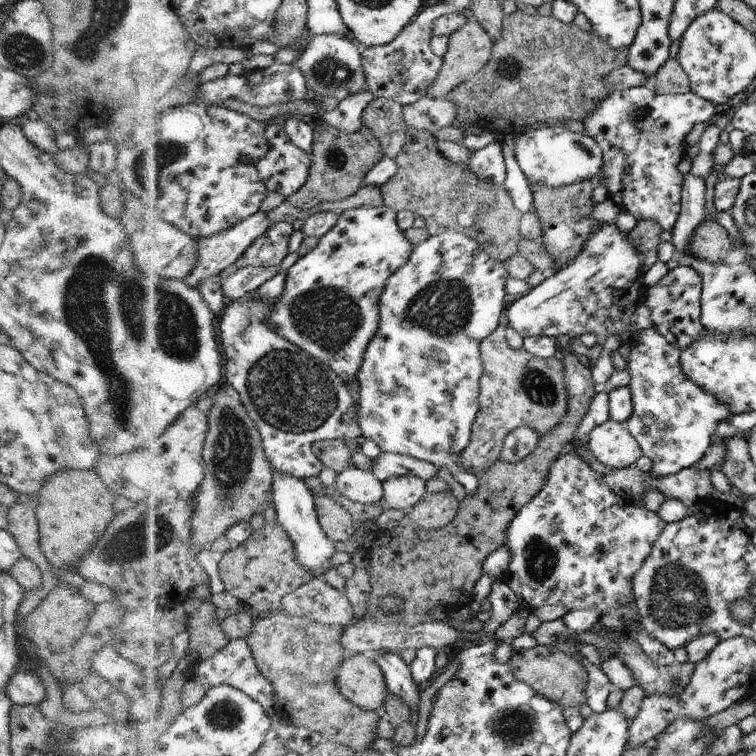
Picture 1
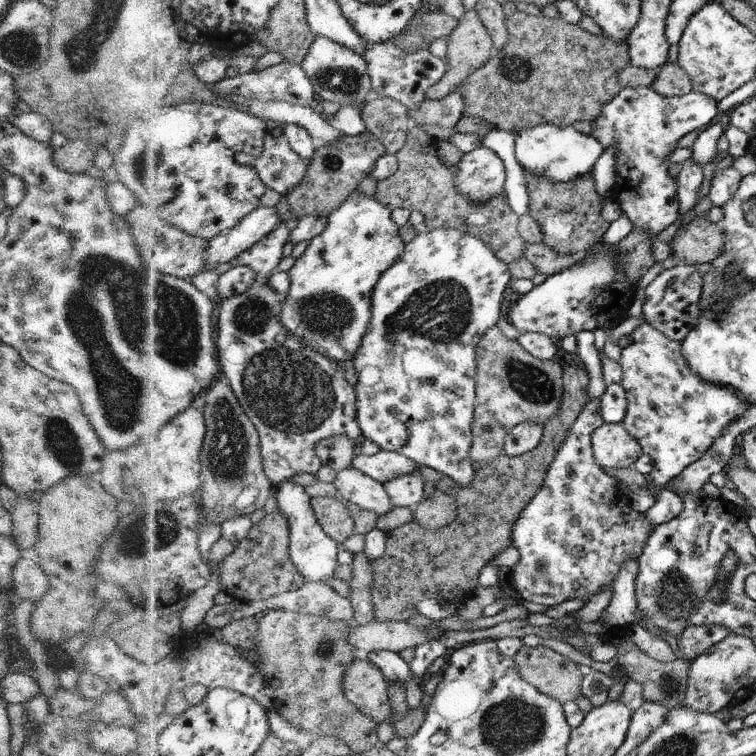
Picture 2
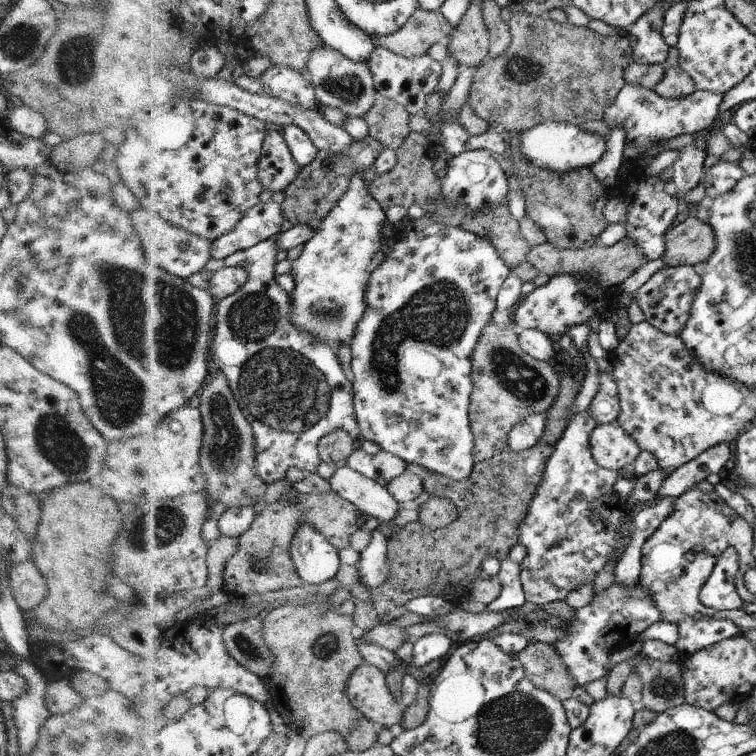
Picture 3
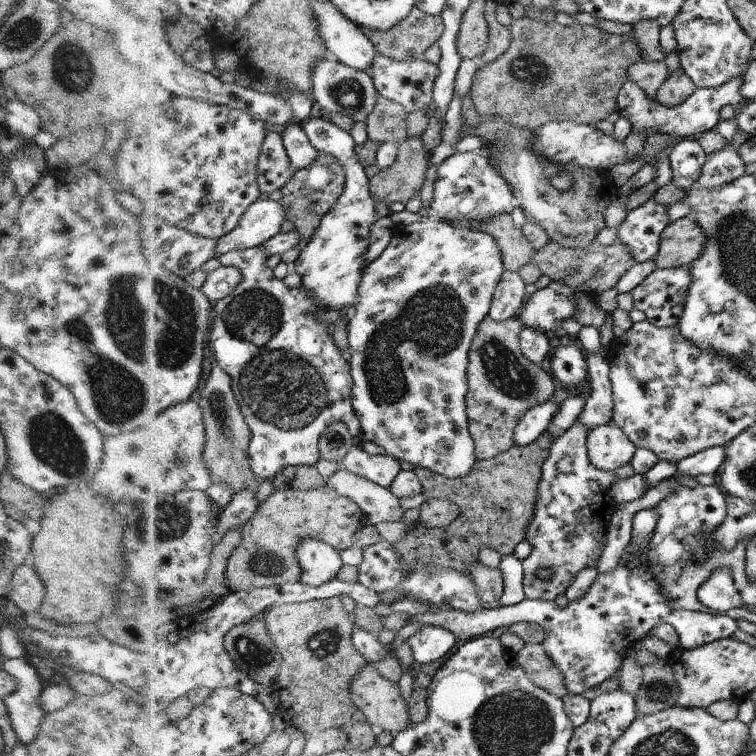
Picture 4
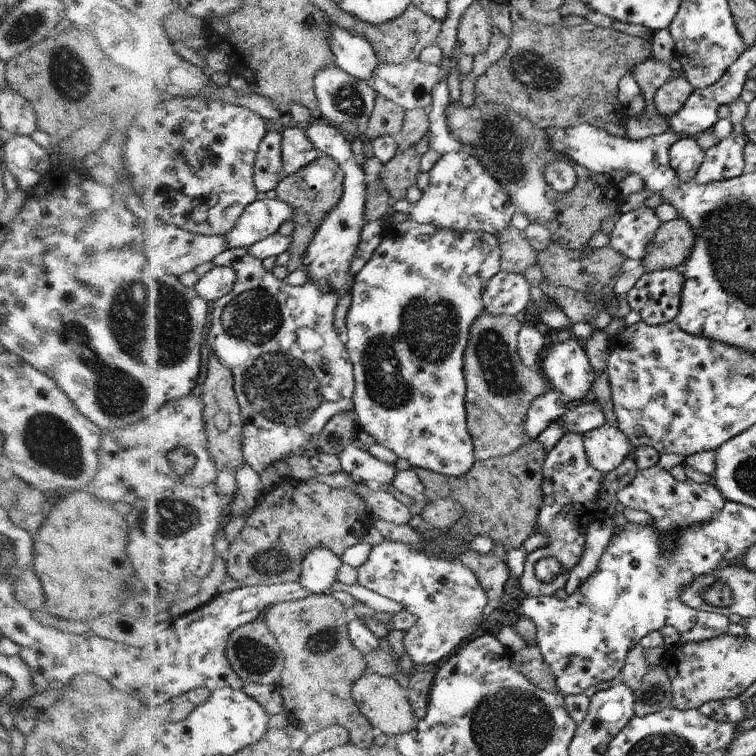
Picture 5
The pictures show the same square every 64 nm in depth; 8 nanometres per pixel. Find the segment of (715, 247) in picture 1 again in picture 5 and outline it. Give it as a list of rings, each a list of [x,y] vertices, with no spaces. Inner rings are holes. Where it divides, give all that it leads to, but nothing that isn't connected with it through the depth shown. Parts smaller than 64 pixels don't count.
[[[684,217],[665,222],[647,249],[642,265],[646,271],[679,268],[693,252],[696,242],[693,225]]]

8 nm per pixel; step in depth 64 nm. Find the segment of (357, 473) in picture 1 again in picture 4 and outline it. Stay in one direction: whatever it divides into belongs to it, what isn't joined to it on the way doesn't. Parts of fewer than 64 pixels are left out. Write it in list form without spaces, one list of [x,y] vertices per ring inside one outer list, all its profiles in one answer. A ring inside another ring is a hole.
[[[346,466],[326,481],[334,490],[357,502],[369,516],[370,523],[394,524],[402,521],[404,509],[391,488],[376,484],[373,480],[352,472]]]

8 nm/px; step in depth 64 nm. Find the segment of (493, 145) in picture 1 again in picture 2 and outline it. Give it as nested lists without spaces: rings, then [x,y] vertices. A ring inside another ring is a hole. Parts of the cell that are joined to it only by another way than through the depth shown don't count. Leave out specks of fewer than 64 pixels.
[[[480,146],[465,153],[456,168],[457,189],[475,203],[504,192],[505,163],[491,148]]]

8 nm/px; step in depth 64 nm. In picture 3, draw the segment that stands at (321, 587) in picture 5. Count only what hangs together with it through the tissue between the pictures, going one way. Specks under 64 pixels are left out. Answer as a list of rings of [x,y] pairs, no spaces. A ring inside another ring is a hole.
[[[302,523],[293,547],[295,563],[306,584],[321,585],[336,579],[343,564],[341,550],[316,525]]]

